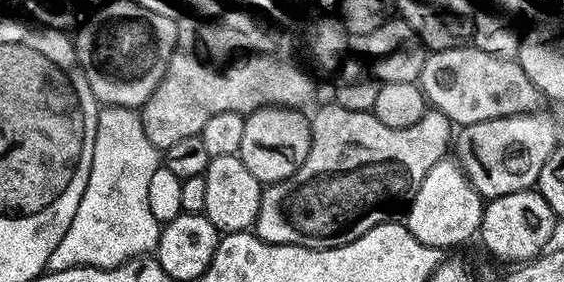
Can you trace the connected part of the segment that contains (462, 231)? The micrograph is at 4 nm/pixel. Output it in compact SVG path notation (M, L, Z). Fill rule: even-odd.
M446 157L433 166L427 177L423 177L419 189L407 204L403 222L416 239L423 241L423 245L448 249L457 247L478 234L482 208L482 197L466 179L461 166L452 158Z

